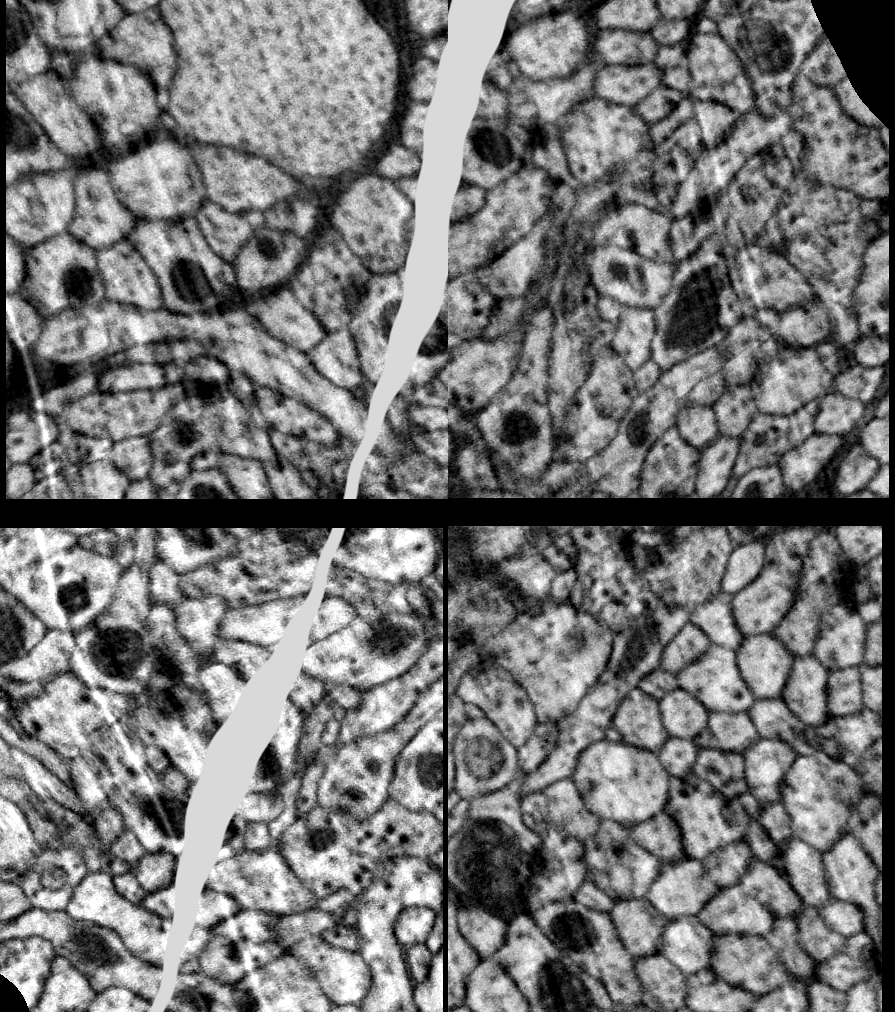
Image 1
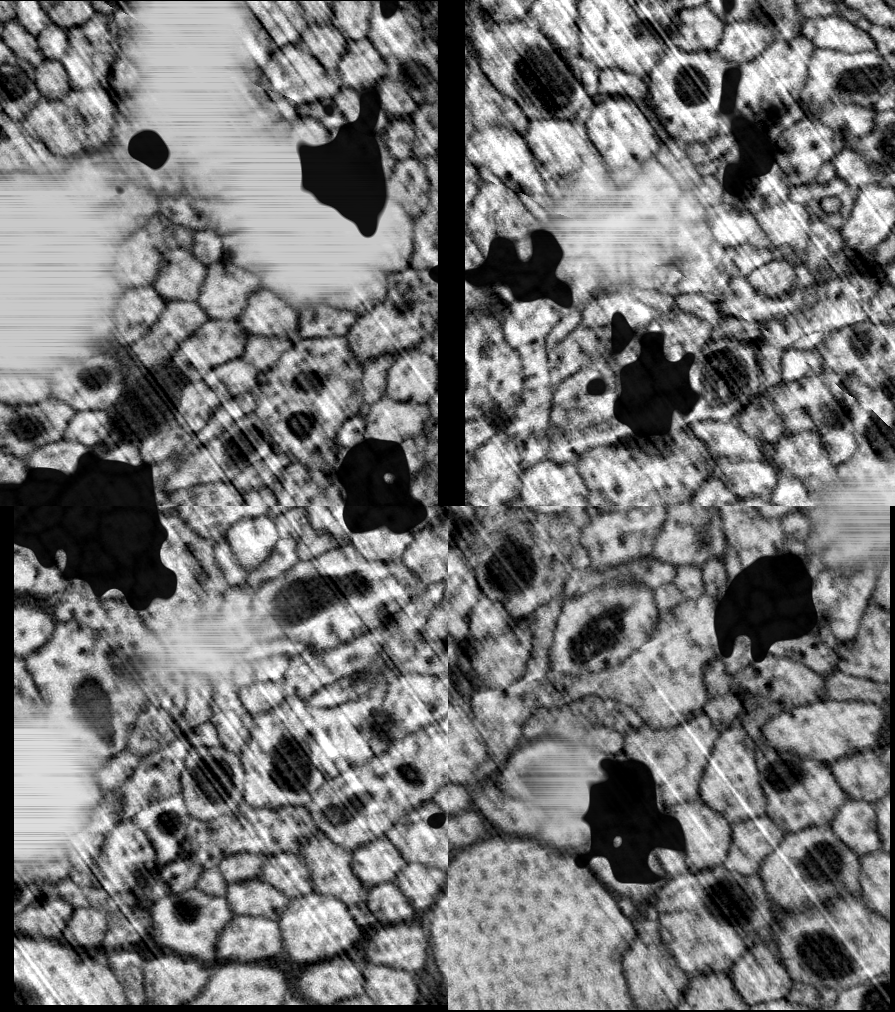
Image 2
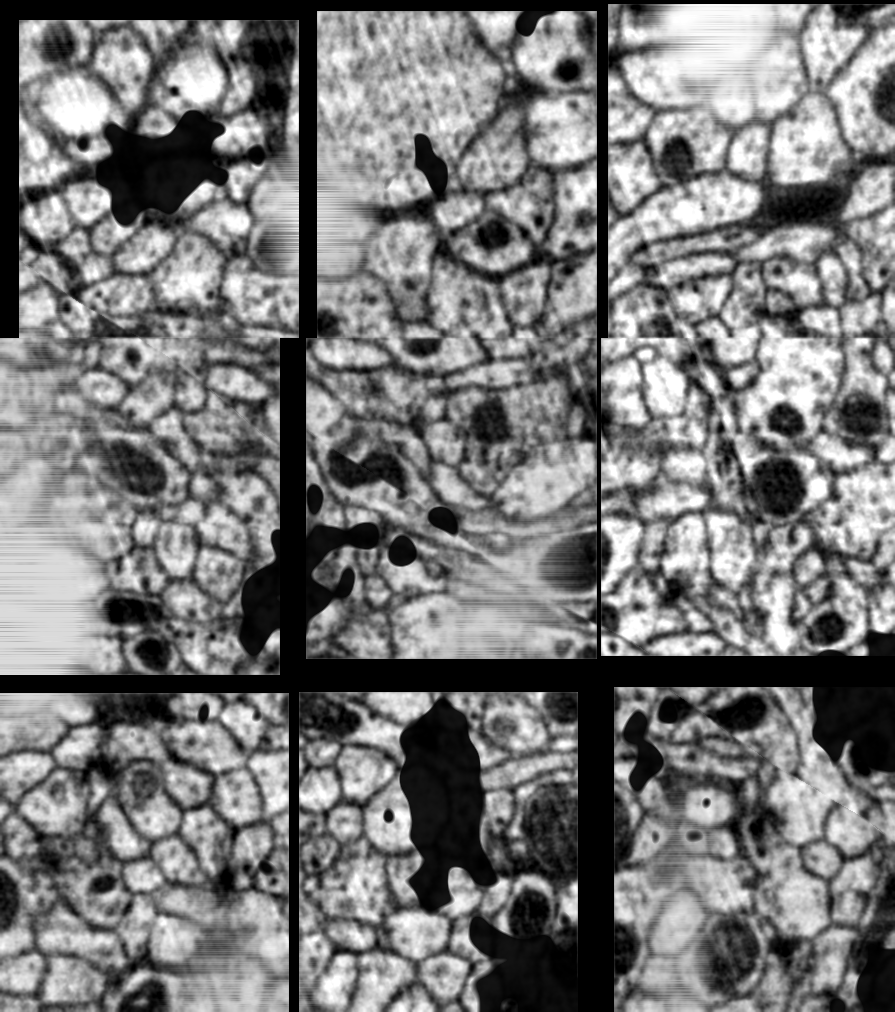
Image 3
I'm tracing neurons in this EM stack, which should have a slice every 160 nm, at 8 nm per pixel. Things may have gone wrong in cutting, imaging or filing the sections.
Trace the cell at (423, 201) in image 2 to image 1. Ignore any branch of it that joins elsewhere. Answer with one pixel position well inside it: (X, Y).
(568, 810)

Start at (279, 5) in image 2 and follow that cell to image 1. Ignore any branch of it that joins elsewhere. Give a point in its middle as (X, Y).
(750, 962)

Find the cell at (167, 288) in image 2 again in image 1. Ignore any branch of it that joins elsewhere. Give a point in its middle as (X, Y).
(806, 695)

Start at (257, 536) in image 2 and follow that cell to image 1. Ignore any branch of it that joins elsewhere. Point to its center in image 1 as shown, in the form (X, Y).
(699, 425)

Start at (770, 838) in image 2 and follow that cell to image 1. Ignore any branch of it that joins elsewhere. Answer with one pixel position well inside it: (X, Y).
(101, 218)

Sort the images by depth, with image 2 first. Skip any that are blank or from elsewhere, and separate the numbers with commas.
2, 3, 1

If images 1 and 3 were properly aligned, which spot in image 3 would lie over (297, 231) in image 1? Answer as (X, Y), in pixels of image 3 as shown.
(460, 230)

